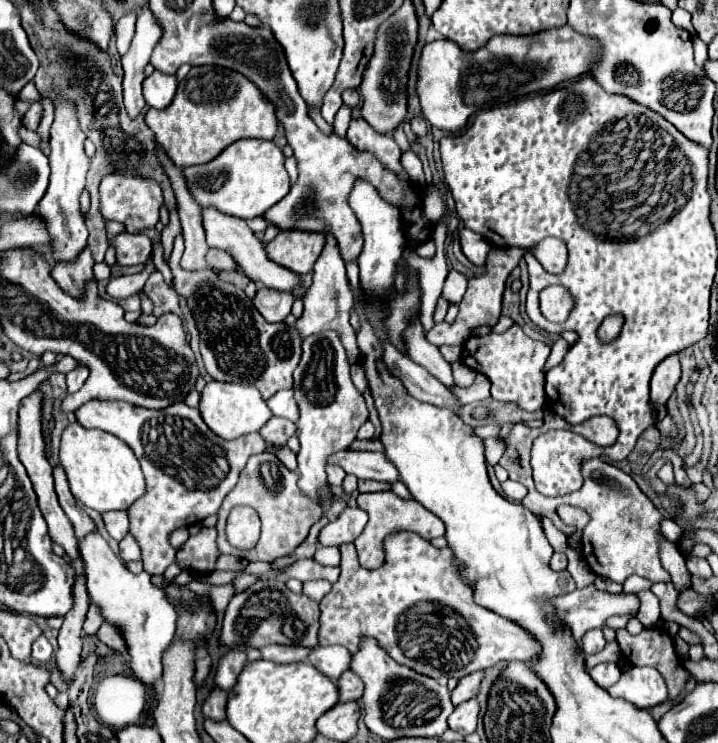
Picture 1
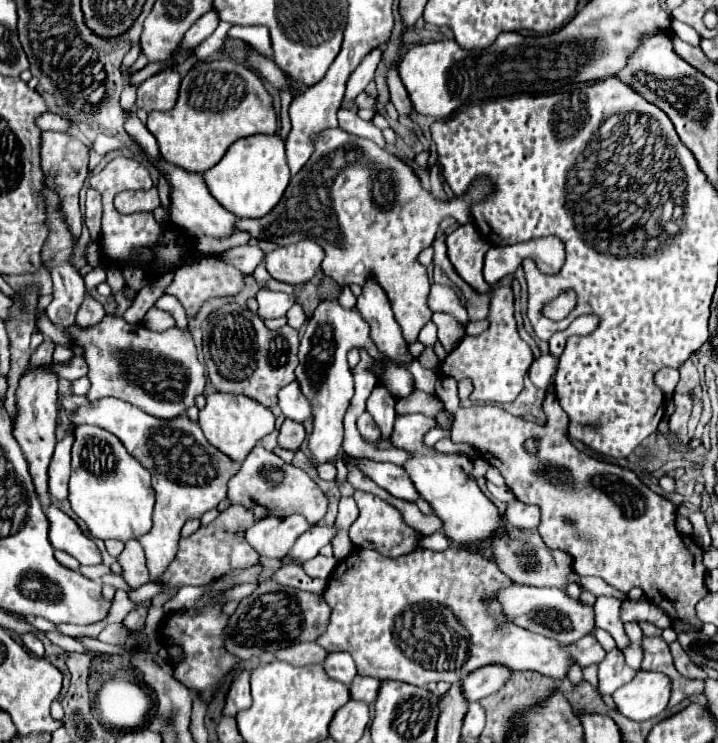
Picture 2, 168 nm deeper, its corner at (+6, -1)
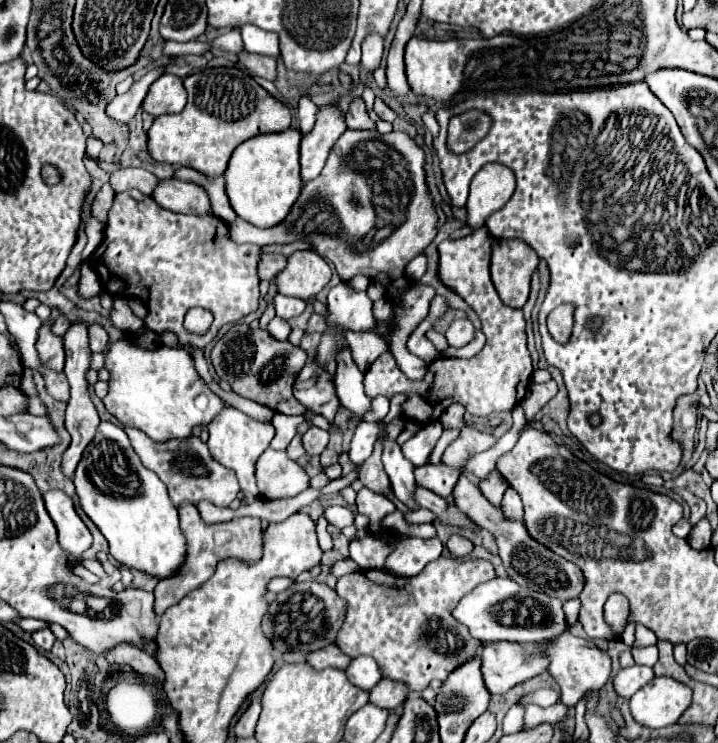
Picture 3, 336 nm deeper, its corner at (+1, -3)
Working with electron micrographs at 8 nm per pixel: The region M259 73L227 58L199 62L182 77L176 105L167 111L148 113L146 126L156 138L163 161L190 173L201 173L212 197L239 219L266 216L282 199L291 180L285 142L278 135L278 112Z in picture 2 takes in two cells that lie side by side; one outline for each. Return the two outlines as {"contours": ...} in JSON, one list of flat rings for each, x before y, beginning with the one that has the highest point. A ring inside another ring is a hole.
{"contours":[[[227,58,200,61,186,76,182,77,176,105,167,111,148,113,146,126,157,140,163,161,179,166,190,173,203,173,218,164,236,140,248,138,254,134,277,133,278,112,272,107,273,98,270,95,259,73,247,65]],[[254,134,236,140,220,162,201,173,212,197,239,219,258,219,266,216,282,199,291,180,285,156,285,142,278,135]]]}

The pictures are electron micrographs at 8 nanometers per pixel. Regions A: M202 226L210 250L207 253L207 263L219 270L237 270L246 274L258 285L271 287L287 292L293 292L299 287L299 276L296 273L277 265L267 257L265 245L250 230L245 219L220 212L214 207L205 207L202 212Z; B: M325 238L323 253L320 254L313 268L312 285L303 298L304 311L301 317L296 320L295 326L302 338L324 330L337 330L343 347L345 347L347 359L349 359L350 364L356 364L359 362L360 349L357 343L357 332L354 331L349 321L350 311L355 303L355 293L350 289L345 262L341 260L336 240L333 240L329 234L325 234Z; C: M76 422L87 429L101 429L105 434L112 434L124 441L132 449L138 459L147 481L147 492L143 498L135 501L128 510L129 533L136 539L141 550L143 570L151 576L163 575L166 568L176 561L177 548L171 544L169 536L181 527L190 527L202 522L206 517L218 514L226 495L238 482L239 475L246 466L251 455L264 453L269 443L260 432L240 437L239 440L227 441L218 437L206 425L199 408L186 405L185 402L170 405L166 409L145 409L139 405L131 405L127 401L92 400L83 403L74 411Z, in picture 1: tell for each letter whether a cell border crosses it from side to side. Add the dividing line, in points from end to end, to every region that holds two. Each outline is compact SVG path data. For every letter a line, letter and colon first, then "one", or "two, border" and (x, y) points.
A: two, border (211, 248), (223, 249), (235, 261), (239, 270)
B: one
C: one

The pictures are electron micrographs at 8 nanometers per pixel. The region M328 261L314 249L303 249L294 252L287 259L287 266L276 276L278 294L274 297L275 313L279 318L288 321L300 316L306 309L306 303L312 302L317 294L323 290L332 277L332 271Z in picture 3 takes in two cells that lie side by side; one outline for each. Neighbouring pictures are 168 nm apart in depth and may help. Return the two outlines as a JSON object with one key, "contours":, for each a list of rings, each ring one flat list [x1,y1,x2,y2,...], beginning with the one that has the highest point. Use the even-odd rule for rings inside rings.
{"contours":[[[314,249,294,252,287,259,287,266,276,276,278,292,312,302,332,277,328,261]],[[281,293,276,294,274,297,274,305,276,315,284,321,300,316,306,309,304,300,295,298,294,296,286,296]]]}

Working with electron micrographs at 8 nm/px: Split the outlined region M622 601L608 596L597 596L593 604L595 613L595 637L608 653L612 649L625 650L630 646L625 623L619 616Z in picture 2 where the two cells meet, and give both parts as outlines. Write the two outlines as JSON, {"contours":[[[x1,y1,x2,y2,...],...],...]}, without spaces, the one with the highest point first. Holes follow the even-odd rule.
{"contours":[[[597,596,593,604,596,628,601,628,612,635,618,650,625,650,630,646,630,639,626,635,625,623,619,616,622,601,608,596]],[[596,628,594,636,598,640,598,643,600,643,600,645,604,648,606,653,617,648,616,642,609,632,606,632,601,628]]]}

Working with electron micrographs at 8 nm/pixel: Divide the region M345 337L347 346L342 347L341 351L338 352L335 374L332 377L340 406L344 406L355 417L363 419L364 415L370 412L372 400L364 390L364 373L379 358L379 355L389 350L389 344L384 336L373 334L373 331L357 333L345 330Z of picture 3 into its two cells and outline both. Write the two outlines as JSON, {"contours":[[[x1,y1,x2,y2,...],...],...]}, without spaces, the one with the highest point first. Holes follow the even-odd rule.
{"contours":[[[345,330,347,346,351,349,353,361,361,372,366,373,379,355,389,350,384,336,373,334,373,331,357,333]],[[348,346,342,347,338,352,335,374,332,377,340,406,363,419,370,412,372,398,364,390,364,372,357,368]]]}

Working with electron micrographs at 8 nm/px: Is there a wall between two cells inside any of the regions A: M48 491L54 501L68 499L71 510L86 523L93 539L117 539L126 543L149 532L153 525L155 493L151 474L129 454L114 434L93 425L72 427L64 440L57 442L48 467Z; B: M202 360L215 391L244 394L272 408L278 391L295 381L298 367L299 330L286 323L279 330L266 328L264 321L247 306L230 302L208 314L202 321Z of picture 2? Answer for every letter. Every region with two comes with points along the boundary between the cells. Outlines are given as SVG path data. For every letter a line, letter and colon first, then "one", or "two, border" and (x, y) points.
A: two, border (72, 430), (70, 464), (68, 498)
B: one

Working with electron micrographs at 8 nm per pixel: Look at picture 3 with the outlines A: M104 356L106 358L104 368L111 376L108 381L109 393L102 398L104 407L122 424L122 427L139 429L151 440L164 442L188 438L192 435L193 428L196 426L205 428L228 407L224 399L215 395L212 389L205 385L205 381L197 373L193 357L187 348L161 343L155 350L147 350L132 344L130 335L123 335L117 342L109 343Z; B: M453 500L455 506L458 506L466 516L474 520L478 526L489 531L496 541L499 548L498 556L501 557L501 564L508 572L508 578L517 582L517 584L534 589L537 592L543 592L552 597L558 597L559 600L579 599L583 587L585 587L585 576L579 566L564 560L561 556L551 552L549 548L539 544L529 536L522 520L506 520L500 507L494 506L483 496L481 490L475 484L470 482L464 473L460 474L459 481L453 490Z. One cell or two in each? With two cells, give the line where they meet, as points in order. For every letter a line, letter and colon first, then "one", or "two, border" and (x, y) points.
A: one
B: one

